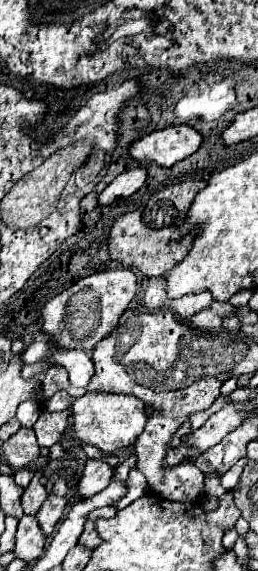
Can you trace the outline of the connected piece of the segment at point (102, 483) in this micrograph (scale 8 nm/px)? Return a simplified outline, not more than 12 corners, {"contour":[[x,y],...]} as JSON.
{"contour":[[88,459],[78,497],[88,499],[112,481],[108,463]]}

